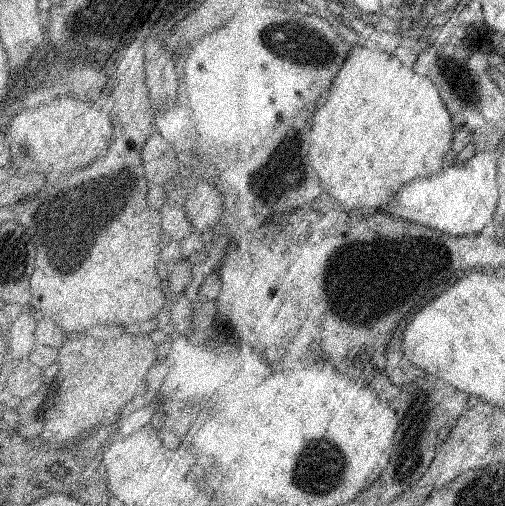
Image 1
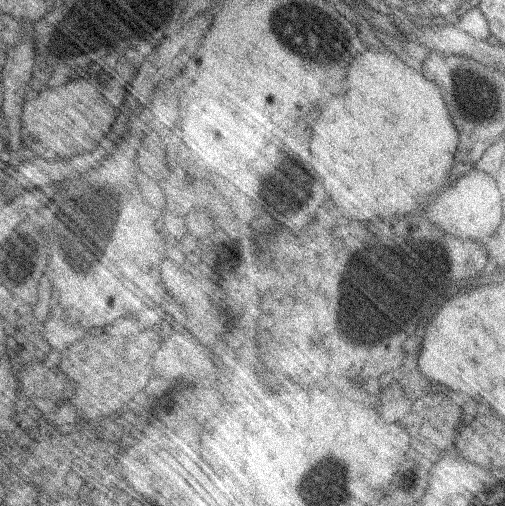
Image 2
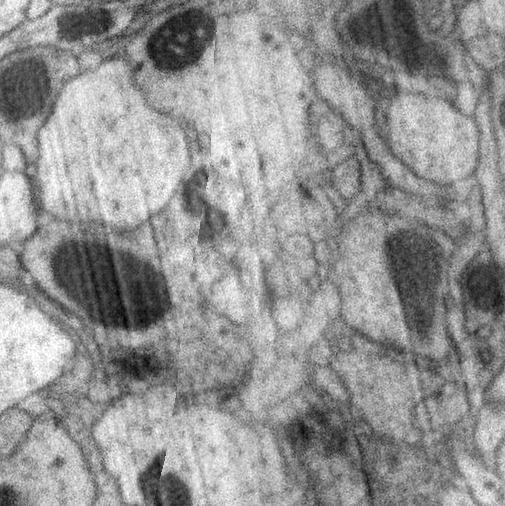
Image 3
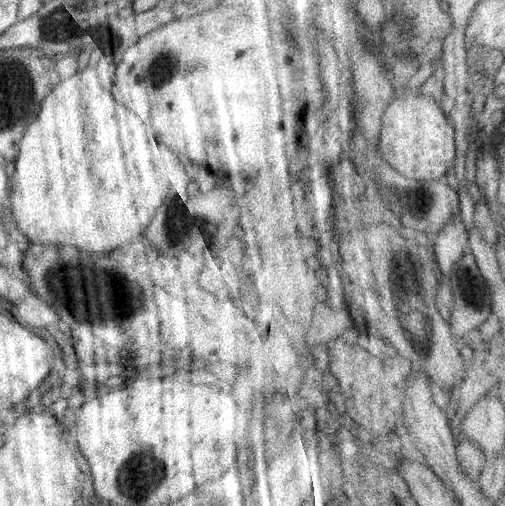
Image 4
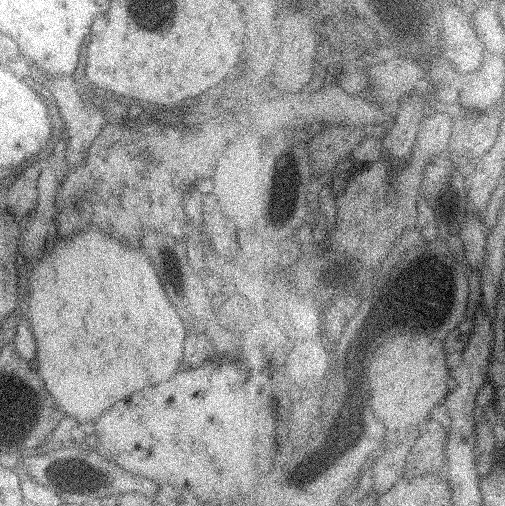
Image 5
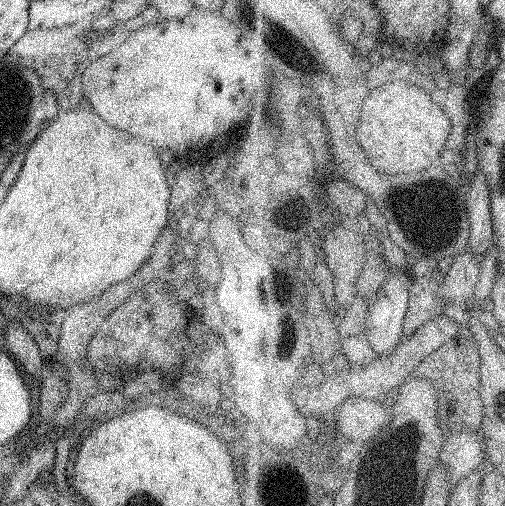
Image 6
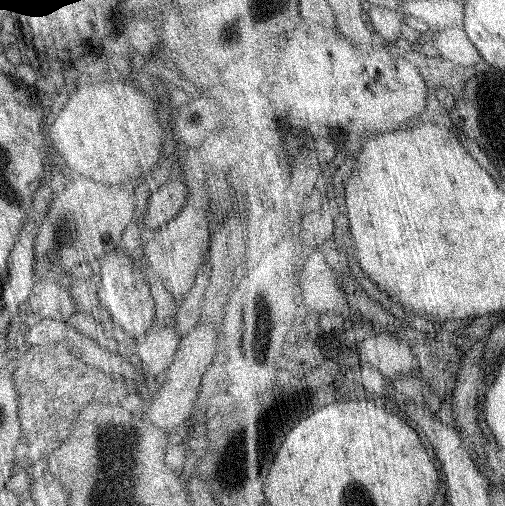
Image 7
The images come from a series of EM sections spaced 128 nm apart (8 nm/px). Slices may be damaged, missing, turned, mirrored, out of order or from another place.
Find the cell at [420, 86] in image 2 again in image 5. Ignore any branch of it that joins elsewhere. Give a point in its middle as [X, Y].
[106, 332]

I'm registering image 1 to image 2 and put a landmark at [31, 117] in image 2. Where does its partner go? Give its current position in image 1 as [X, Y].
[27, 125]

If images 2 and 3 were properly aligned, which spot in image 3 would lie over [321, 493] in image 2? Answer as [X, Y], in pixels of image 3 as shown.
[176, 496]

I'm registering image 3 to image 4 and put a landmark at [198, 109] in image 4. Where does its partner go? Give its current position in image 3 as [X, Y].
[203, 86]

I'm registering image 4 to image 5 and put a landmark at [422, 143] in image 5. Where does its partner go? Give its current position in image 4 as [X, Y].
[427, 366]

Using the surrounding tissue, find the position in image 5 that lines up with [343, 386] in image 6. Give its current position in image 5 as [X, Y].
[339, 112]

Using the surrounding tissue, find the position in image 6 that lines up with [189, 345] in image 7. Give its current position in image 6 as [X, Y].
[328, 351]

